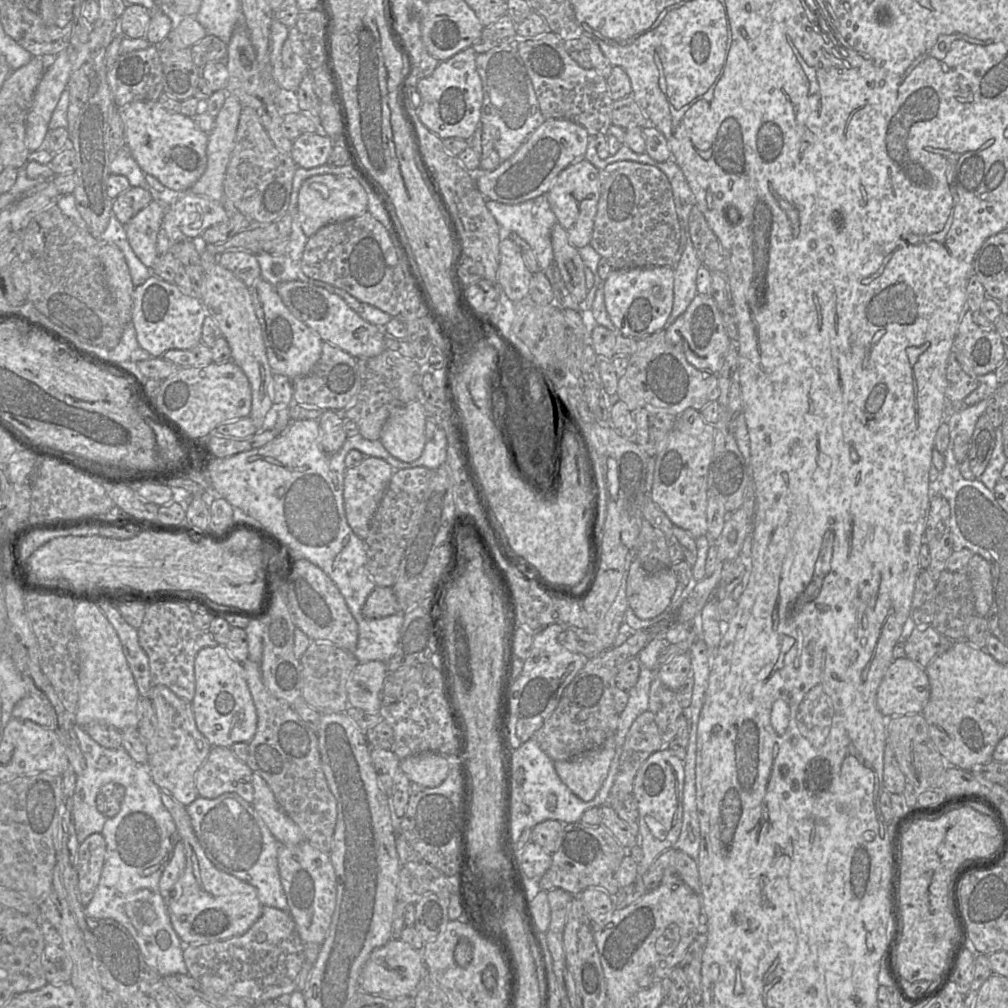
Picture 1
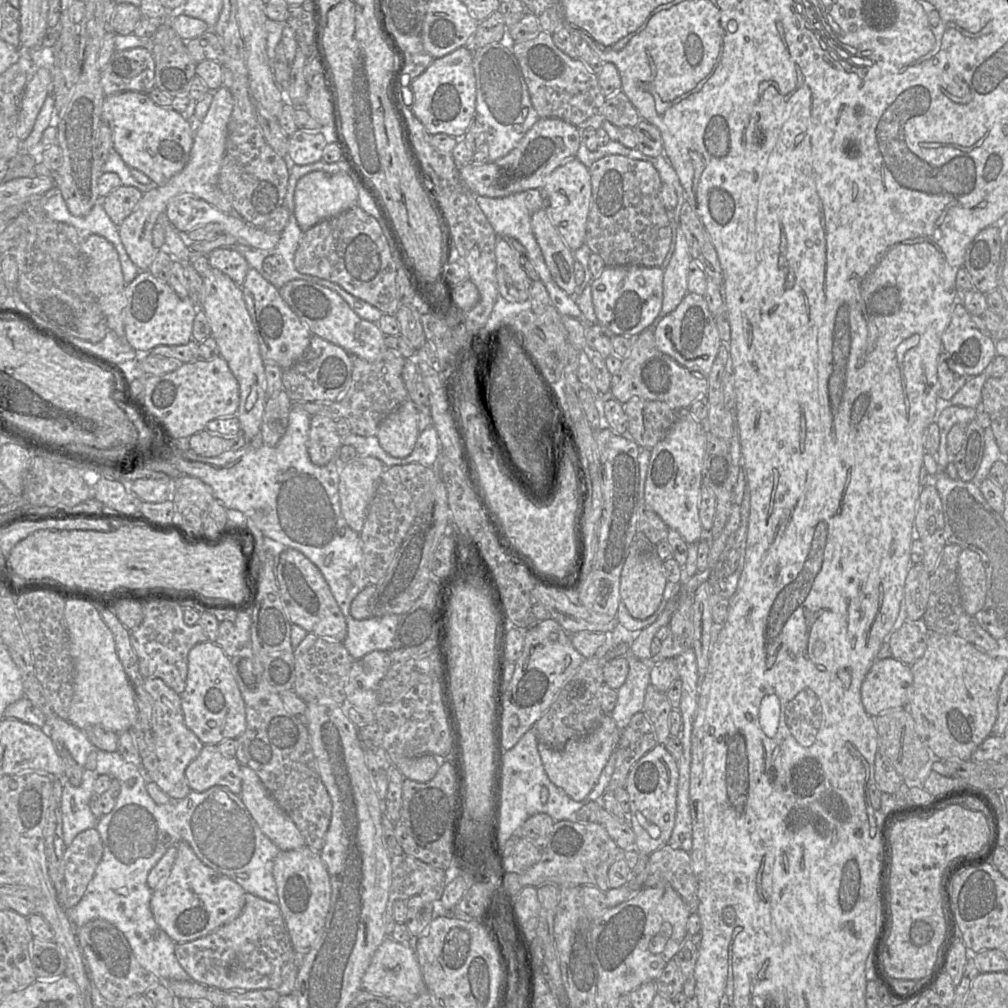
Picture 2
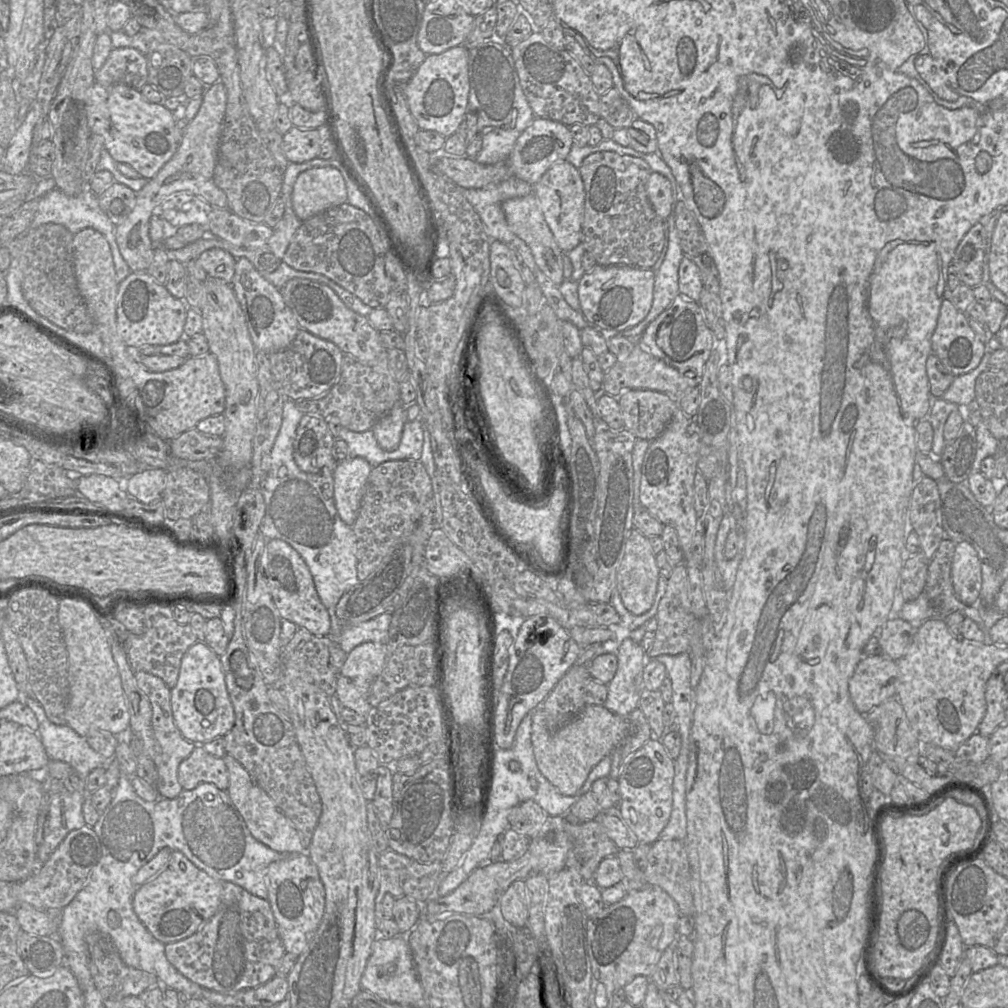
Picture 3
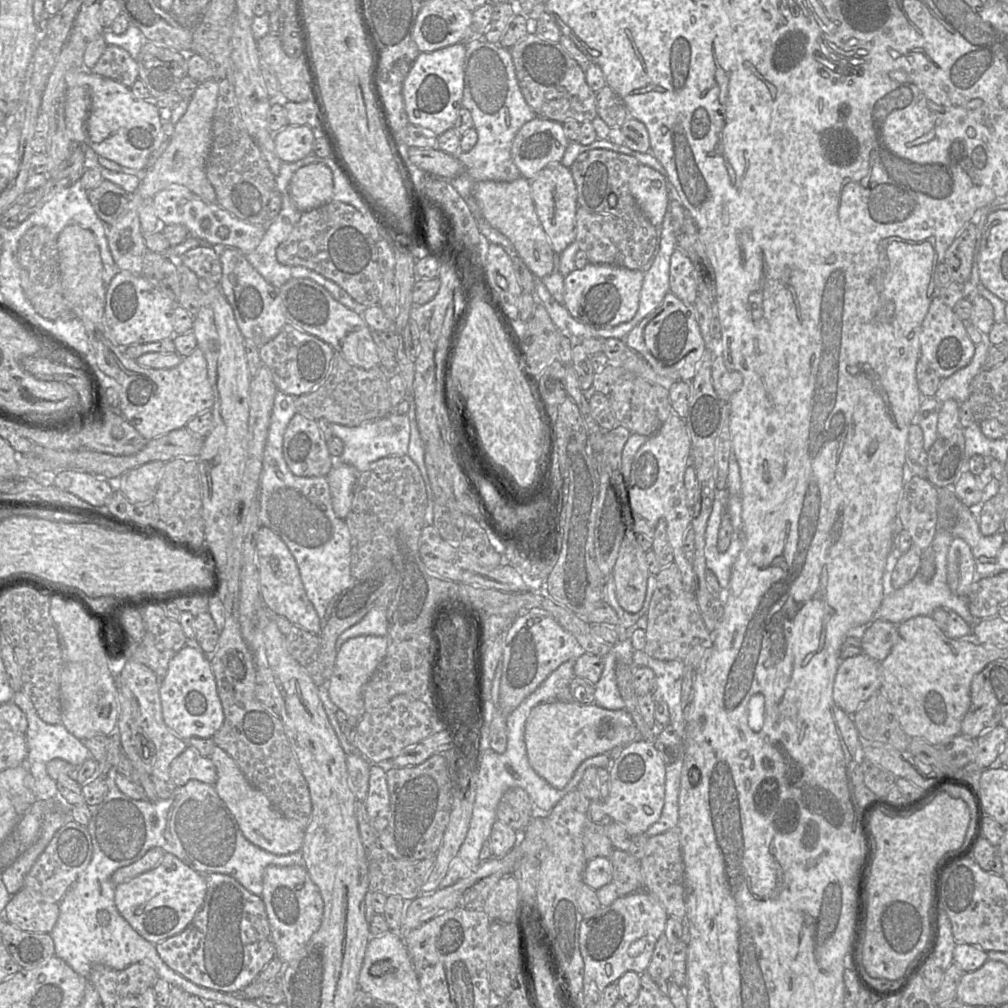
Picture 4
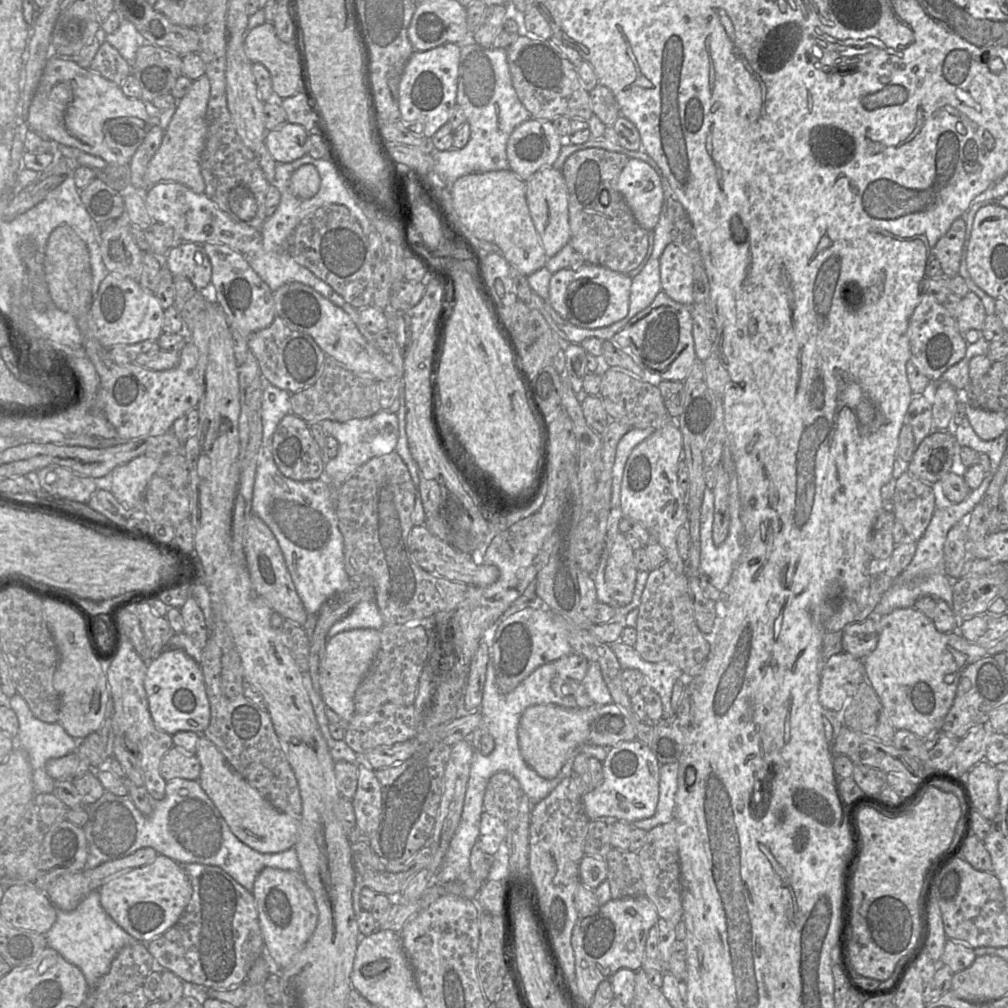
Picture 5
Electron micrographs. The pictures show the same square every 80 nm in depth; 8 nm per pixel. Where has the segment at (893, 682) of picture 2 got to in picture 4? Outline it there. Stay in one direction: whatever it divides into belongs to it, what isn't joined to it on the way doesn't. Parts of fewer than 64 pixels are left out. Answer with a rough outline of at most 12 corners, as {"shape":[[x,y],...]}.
{"shape":[[840,660],[835,704],[852,715],[881,687],[878,661]]}

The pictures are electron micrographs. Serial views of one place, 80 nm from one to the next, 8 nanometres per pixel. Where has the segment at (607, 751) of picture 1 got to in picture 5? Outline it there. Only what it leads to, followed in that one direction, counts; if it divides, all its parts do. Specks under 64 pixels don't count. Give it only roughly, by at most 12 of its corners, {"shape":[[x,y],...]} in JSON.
{"shape":[[615,703],[534,705],[518,727],[524,761],[556,778],[582,744],[636,739]]}

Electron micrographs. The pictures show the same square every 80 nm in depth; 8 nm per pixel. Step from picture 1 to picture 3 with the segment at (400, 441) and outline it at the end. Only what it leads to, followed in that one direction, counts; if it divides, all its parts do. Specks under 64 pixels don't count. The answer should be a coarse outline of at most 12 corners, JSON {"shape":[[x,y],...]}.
{"shape":[[398,402],[373,427],[379,446],[394,451],[408,422]]}

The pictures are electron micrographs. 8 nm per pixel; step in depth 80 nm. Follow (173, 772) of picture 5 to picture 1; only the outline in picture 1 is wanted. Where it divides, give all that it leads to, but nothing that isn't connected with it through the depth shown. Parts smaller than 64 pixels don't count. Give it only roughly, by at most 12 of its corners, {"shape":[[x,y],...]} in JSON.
{"shape":[[212,746],[195,774],[199,796],[236,793],[252,803],[252,769]]}

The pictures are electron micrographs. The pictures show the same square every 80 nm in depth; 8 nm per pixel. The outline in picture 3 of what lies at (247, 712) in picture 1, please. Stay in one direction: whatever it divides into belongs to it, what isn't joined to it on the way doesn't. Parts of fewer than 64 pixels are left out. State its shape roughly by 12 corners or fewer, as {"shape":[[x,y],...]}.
{"shape":[[197,641],[171,688],[177,728],[223,737],[235,713],[220,657]]}

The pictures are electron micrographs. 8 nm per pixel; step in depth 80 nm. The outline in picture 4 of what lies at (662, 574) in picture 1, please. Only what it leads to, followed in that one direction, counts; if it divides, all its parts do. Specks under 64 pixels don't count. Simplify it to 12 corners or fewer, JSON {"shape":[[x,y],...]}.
{"shape":[[627,528],[612,571],[617,600],[630,613],[656,588],[645,551]]}

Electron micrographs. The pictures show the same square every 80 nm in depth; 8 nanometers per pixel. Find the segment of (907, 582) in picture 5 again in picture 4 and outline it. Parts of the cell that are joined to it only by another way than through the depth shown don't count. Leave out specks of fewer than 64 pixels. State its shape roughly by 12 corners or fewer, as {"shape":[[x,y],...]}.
{"shape":[[938,528],[930,547],[935,574],[889,588],[874,614],[895,624],[952,610],[975,624],[965,598],[947,581],[953,537]]}

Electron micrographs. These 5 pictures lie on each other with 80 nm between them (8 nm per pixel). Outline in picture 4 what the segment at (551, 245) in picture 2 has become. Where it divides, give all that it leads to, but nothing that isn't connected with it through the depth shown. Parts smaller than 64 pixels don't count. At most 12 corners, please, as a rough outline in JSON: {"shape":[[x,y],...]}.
{"shape":[[529,180],[479,181],[477,219],[504,234],[536,278],[558,255]]}

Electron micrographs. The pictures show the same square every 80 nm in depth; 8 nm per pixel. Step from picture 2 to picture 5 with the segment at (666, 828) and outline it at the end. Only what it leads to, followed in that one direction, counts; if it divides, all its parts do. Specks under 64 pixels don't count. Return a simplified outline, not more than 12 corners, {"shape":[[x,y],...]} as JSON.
{"shape":[[638,739],[610,748],[588,819],[652,817],[660,766]]}

